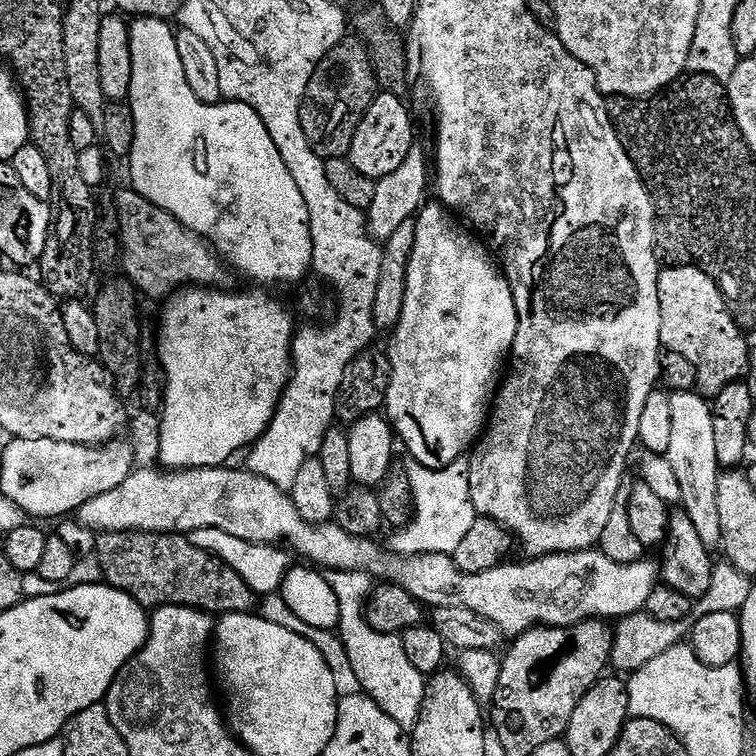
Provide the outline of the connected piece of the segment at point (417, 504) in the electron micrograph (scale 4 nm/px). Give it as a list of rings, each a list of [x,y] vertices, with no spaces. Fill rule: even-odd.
[[[467,459],[454,461],[449,468],[427,468],[415,462],[406,471],[412,487],[414,515],[403,528],[393,531],[391,551],[398,556],[446,554],[451,556],[466,539],[470,526],[478,519],[474,502],[470,498],[470,474]]]

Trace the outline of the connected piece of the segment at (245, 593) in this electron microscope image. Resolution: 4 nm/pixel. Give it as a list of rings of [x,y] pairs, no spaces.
[[[102,532],[96,538],[94,555],[100,563],[103,583],[130,594],[145,610],[173,604],[197,608],[217,617],[252,612],[258,596],[246,578],[226,562],[198,550],[187,535],[175,532]]]

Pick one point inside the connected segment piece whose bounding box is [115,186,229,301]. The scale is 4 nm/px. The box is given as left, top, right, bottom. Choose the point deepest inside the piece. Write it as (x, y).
(163, 256)

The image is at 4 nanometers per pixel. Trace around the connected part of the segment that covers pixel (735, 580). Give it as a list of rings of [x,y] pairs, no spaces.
[[[726,560],[717,563],[712,569],[710,590],[693,603],[692,614],[678,622],[660,622],[658,618],[649,616],[647,611],[635,612],[632,616],[623,617],[615,625],[612,633],[612,655],[610,664],[617,673],[633,674],[648,662],[664,654],[671,646],[681,643],[691,635],[696,622],[704,616],[722,613],[739,613],[742,606],[750,598],[750,590],[754,587],[753,579],[742,574]]]

